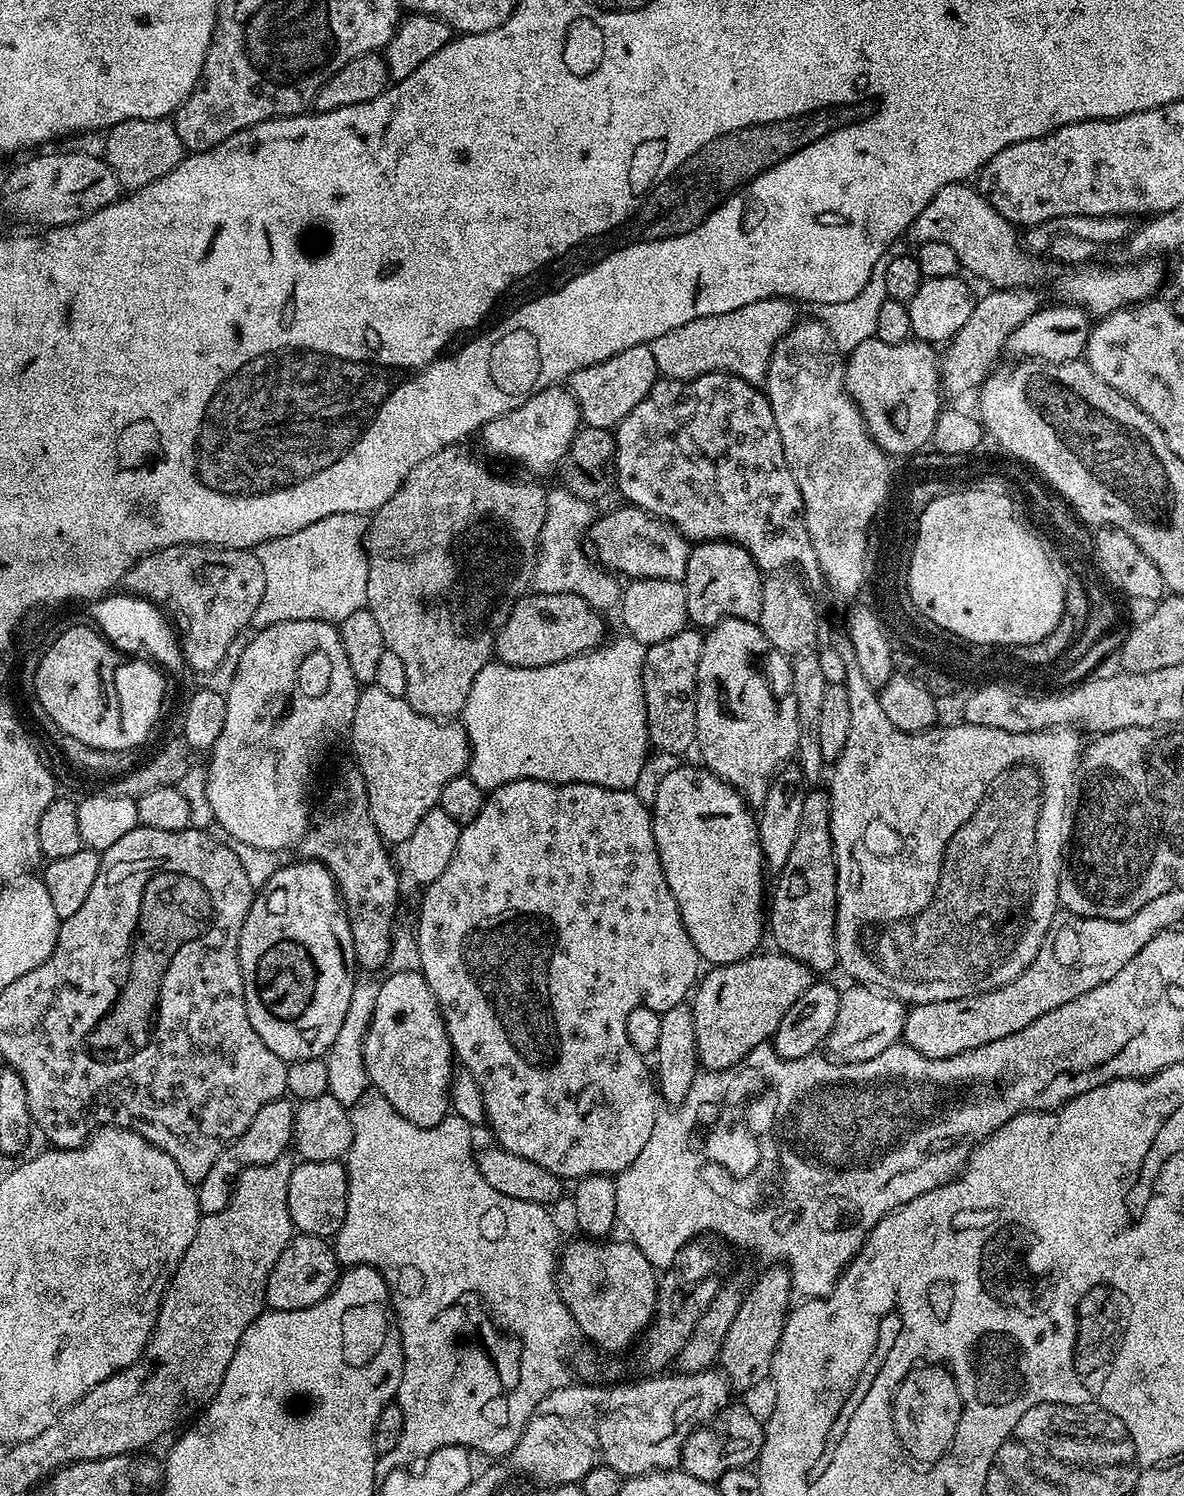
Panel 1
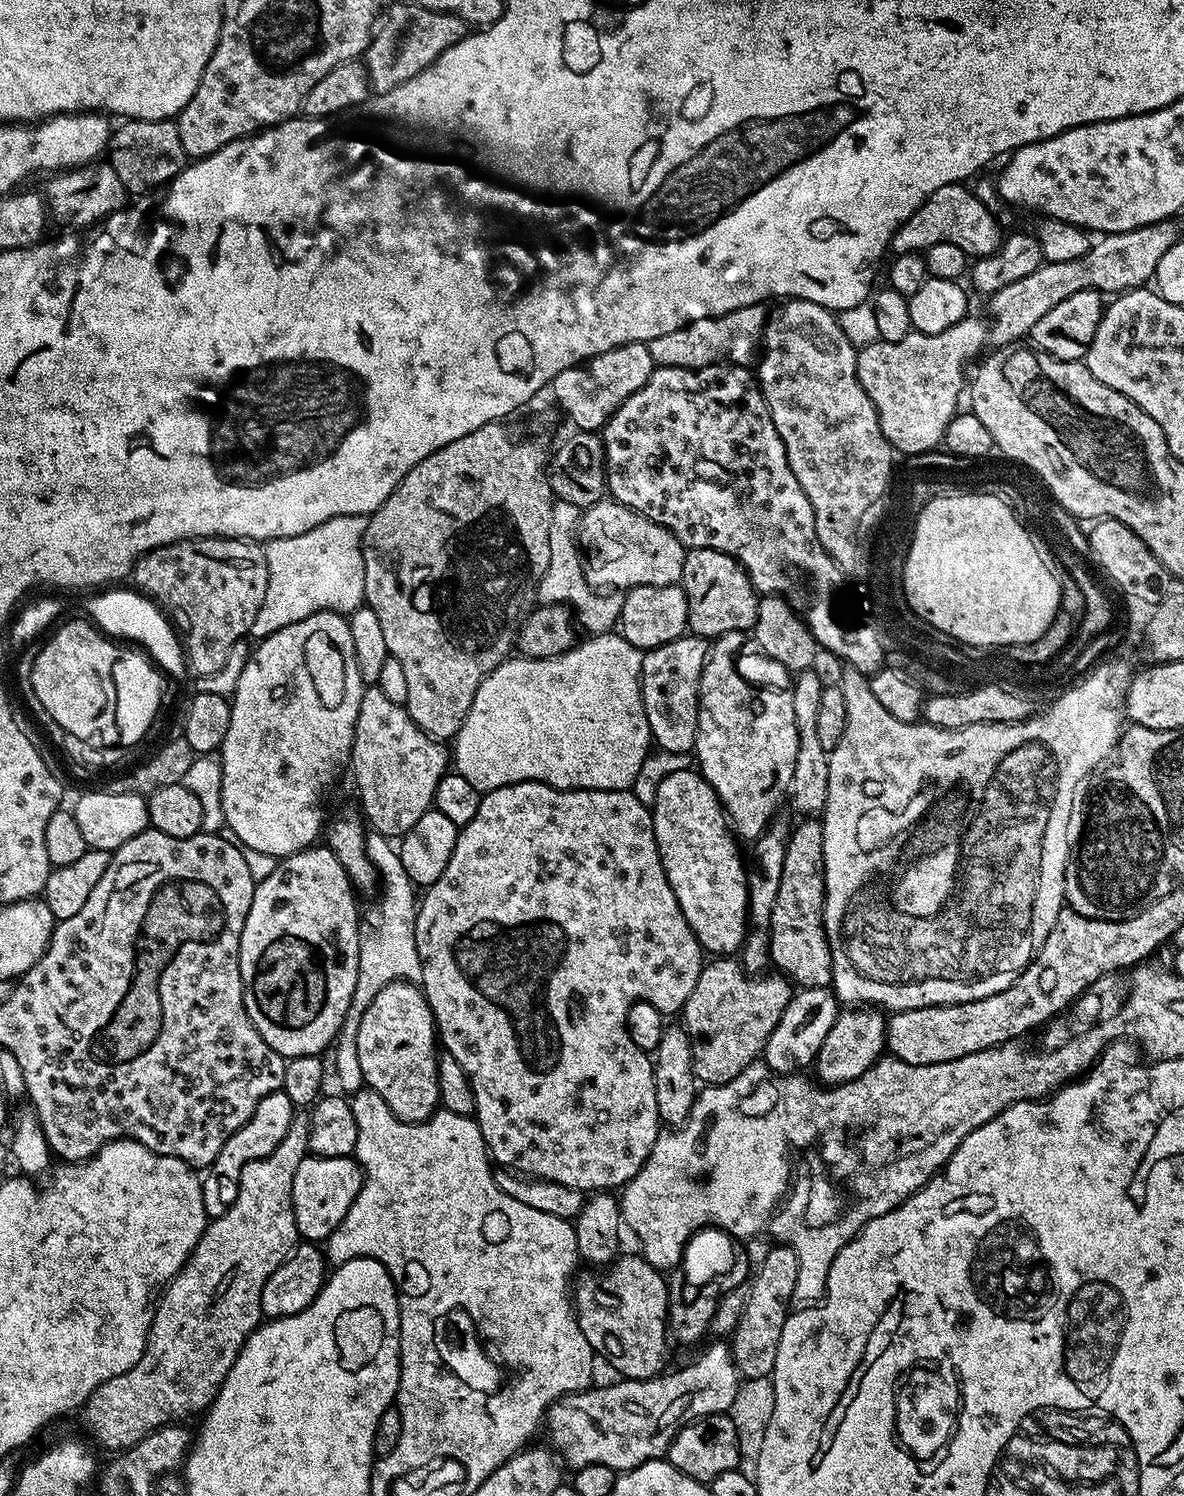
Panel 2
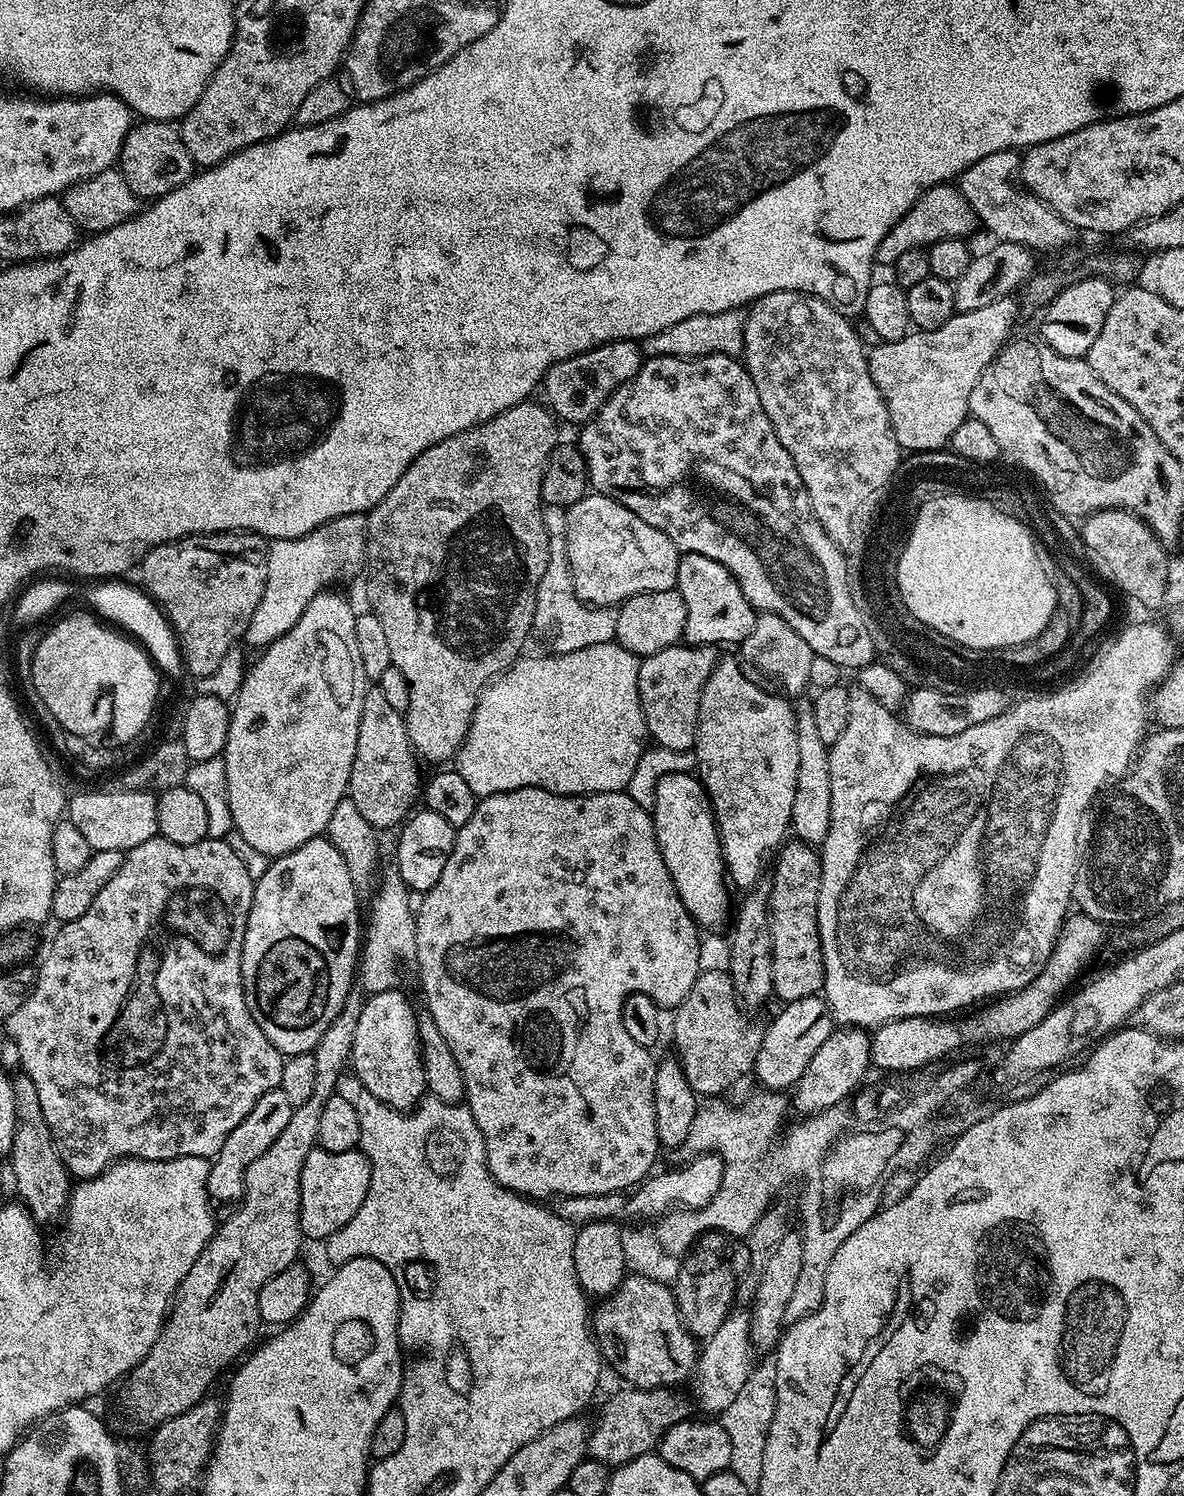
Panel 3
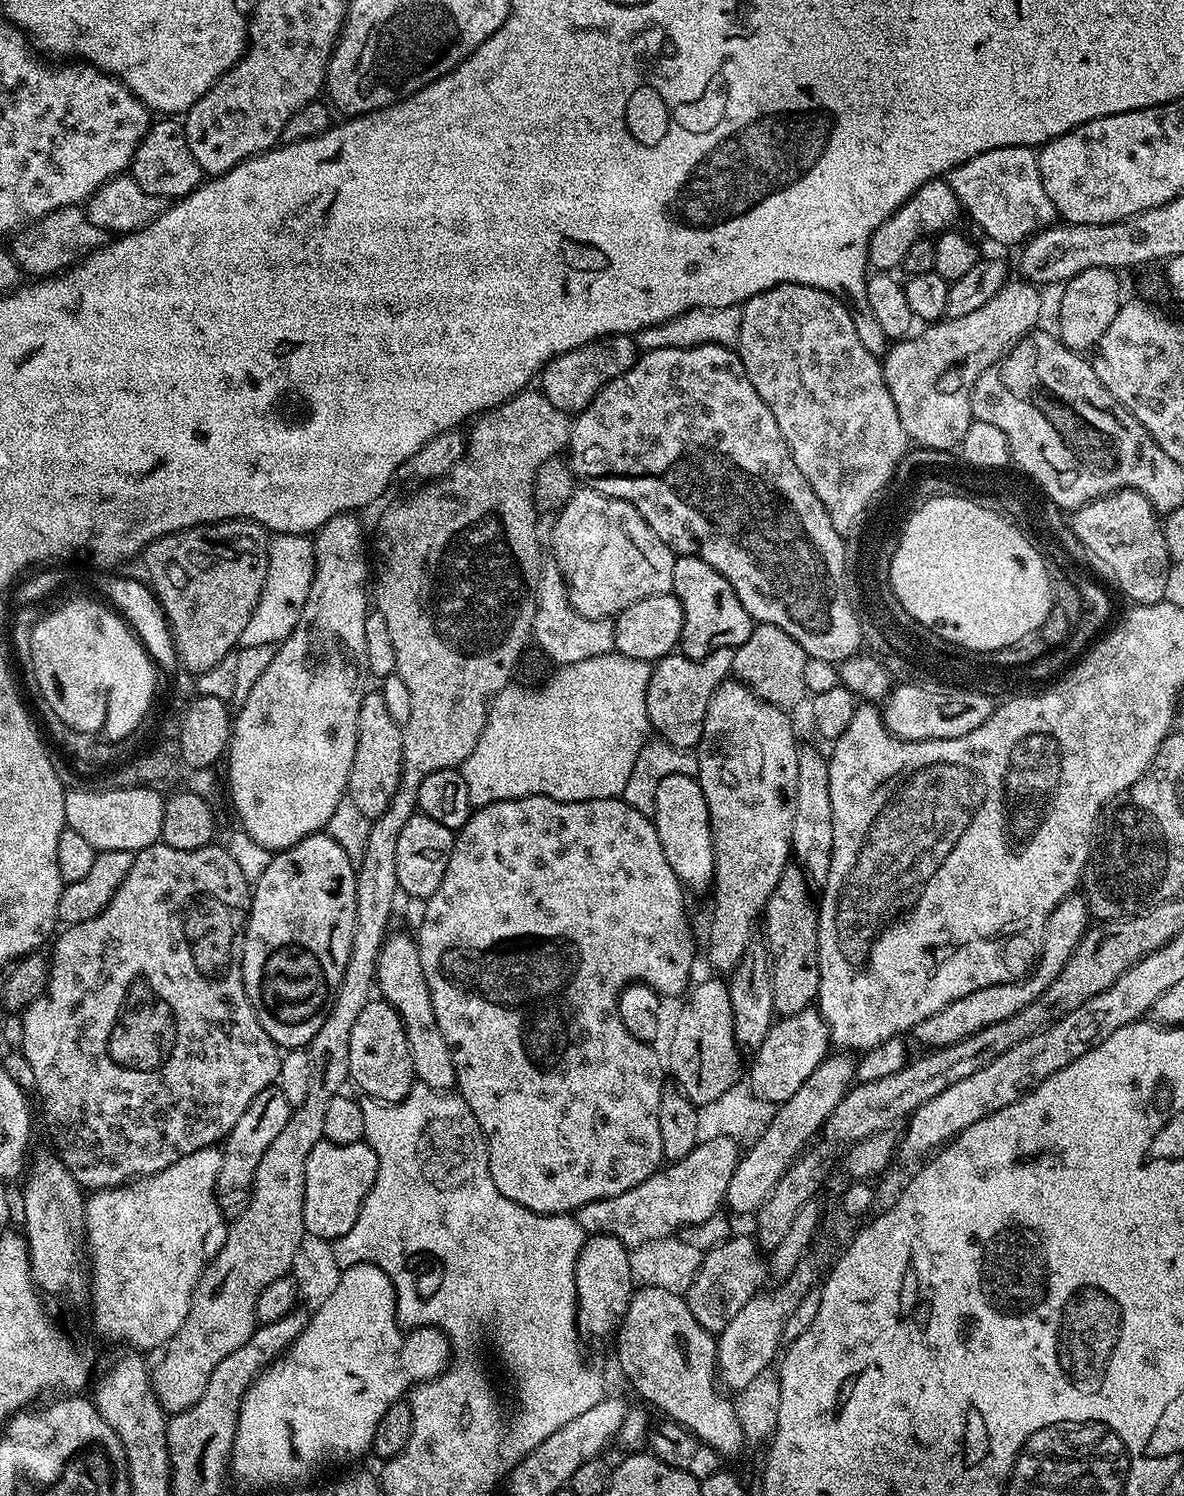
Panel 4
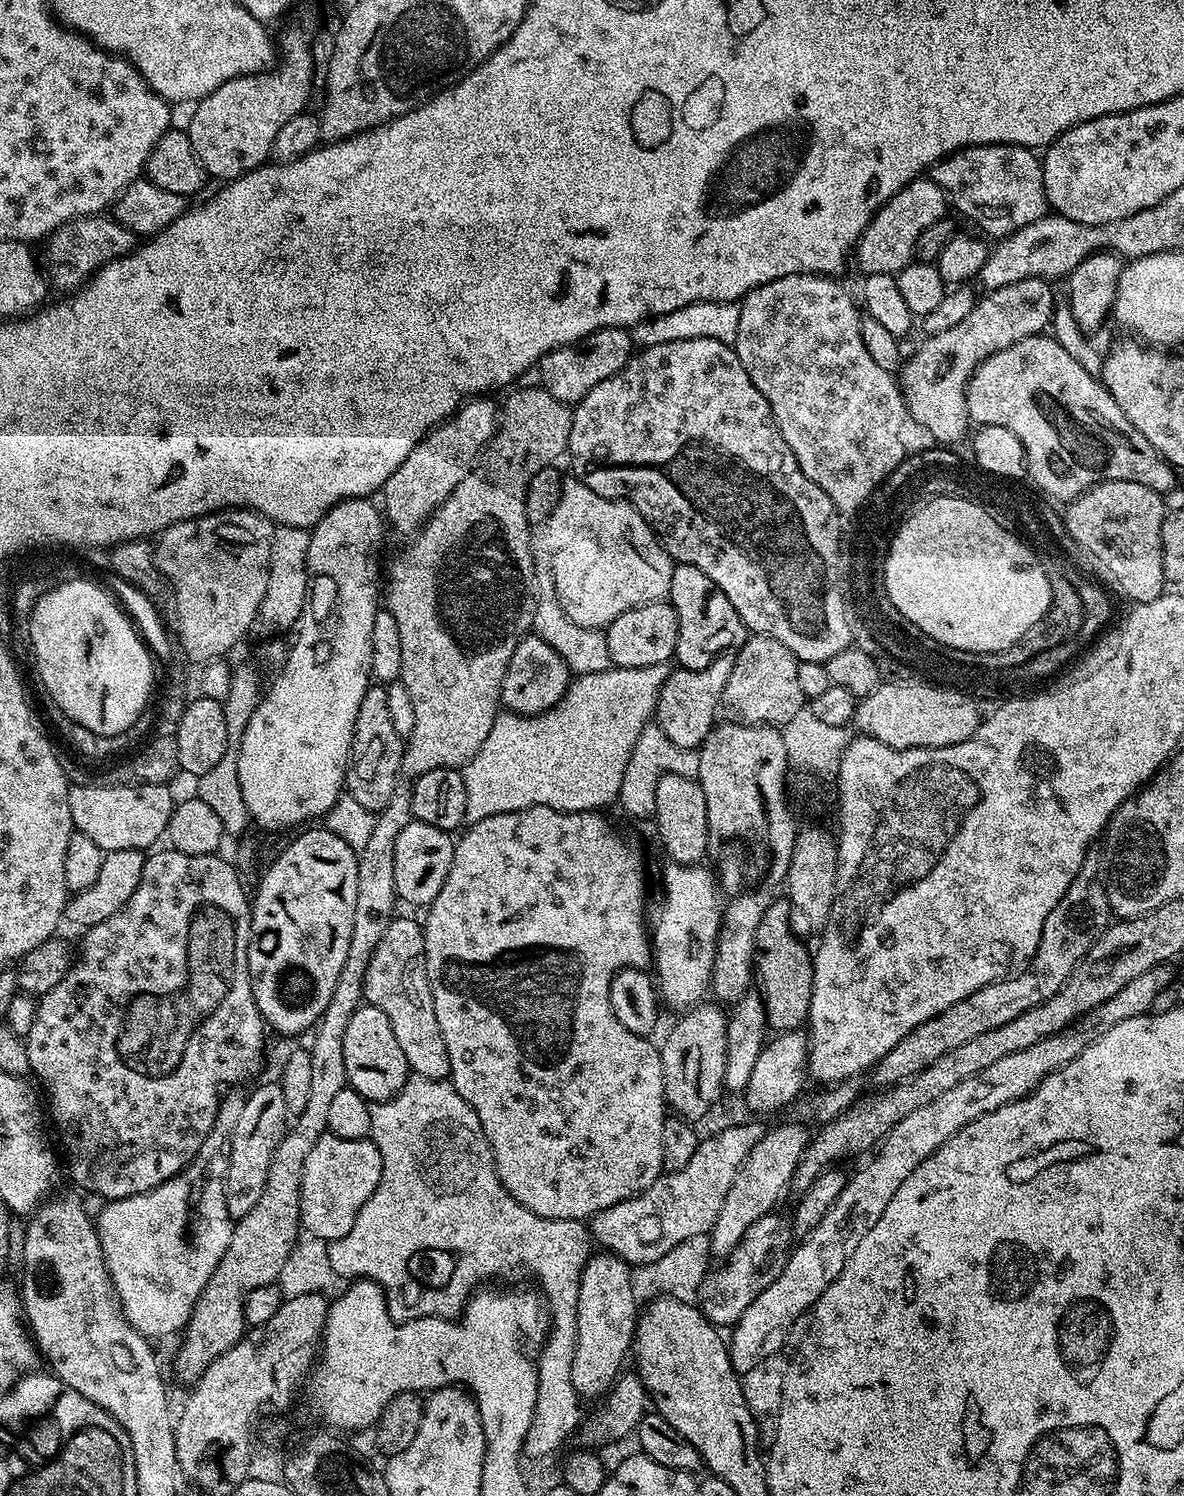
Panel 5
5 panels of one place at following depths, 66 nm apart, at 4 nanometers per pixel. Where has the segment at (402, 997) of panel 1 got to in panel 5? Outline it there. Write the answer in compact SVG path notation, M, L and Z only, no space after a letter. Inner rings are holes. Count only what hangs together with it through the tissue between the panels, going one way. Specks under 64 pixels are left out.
M361 1006L354 1018L350 1018L350 1026L346 1026L342 1058L346 1060L348 1084L369 1102L396 1096L410 1075L406 1054L402 1054L402 1046L398 1046L398 1038L394 1038L394 1030L390 1030L386 1014L382 1014L382 1010L375 1006Z

